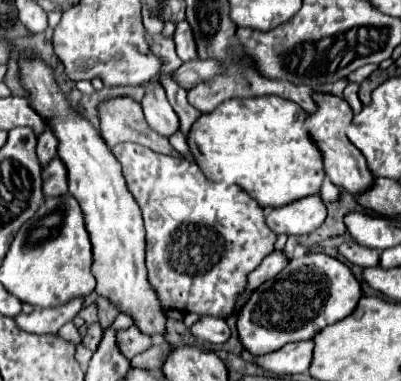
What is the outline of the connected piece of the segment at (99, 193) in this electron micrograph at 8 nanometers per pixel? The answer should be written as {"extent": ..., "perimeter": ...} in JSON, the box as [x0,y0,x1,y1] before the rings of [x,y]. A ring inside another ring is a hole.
{"extent":[18,56,166,336],"perimeter":[[[22,56],[18,60],[18,68],[20,68],[20,82],[22,88],[28,92],[28,106],[44,120],[48,122],[50,130],[54,132],[56,140],[58,140],[58,158],[64,162],[66,170],[68,170],[68,192],[78,200],[82,212],[84,212],[84,222],[86,222],[86,232],[90,236],[92,242],[92,250],[94,250],[94,276],[96,276],[96,292],[108,300],[112,300],[122,312],[128,312],[134,316],[136,326],[152,336],[152,334],[162,334],[164,332],[164,324],[166,324],[166,316],[162,312],[162,306],[154,294],[154,290],[148,284],[148,274],[146,274],[146,266],[144,266],[144,250],[146,250],[146,234],[144,234],[144,224],[142,224],[142,214],[140,208],[136,204],[136,200],[132,198],[132,194],[126,188],[126,180],[122,176],[122,166],[120,162],[114,158],[112,150],[106,146],[106,142],[102,140],[102,136],[98,134],[98,130],[80,114],[70,106],[68,96],[58,88],[56,80],[54,80],[54,72],[52,68],[42,62],[40,58],[34,56]]]}

